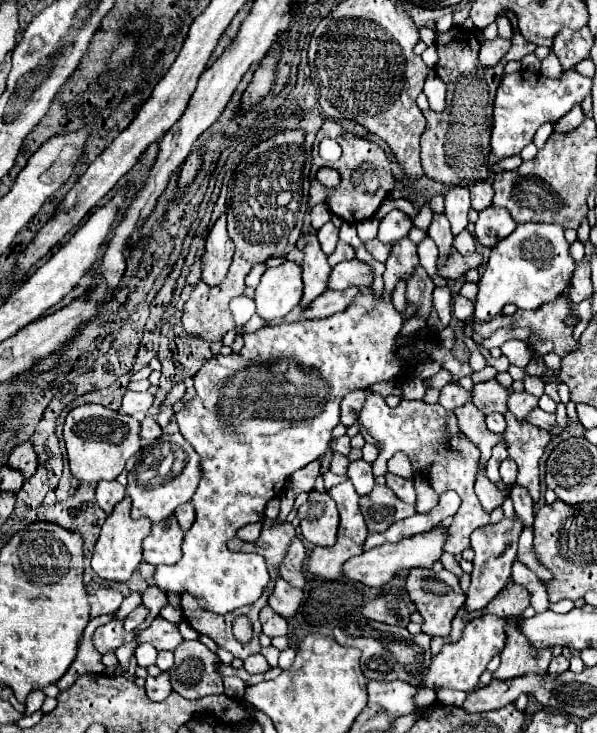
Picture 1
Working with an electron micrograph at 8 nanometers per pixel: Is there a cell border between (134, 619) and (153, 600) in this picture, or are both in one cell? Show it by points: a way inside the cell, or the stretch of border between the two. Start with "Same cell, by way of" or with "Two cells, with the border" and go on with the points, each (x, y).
Two cells, with the border (134, 631), (139, 625), (141, 625), (146, 620), (146, 617), (150, 613), (150, 610), (146, 608), (146, 606), (142, 605)

